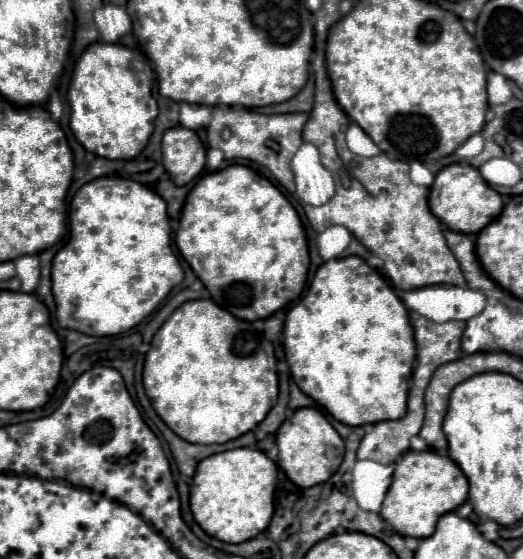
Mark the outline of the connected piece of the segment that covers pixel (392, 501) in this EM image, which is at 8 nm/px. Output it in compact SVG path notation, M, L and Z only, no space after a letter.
M407 451L395 463L393 483L381 507L381 517L393 525L393 529L403 537L425 539L435 531L435 523L441 515L455 511L467 501L467 477L463 471L443 455L435 451Z

